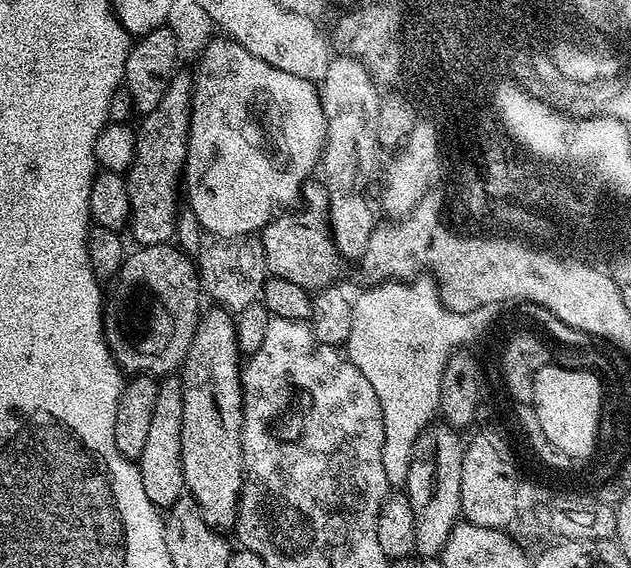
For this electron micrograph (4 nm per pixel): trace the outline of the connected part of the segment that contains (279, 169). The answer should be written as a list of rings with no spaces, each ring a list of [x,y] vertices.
[[[211,38],[197,56],[184,191],[190,194],[188,208],[196,215],[203,232],[236,237],[255,234],[283,209],[293,208],[299,202],[303,185],[313,176],[310,174],[314,167],[316,171],[319,166],[328,136],[322,97],[314,81],[274,68],[236,42],[225,42]]]

